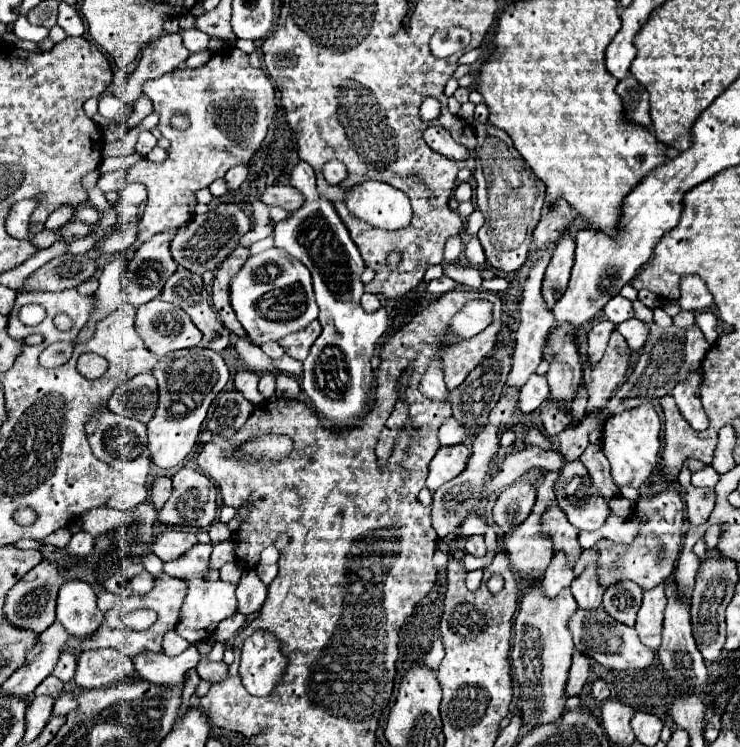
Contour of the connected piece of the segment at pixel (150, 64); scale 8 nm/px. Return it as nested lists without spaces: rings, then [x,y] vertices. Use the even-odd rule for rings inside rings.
[[[165,33],[151,41],[143,53],[137,69],[129,75],[121,99],[125,103],[133,103],[137,99],[137,93],[141,93],[141,85],[149,79],[157,79],[169,71],[175,71],[177,67],[183,67],[191,53],[181,41],[179,33]]]

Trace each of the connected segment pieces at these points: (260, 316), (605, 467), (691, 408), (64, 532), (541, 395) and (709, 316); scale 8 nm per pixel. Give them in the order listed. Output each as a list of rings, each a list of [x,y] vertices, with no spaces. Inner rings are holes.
[[[277,247],[249,255],[245,265],[231,279],[229,299],[237,319],[247,331],[247,337],[255,345],[279,341],[285,335],[307,327],[313,319],[317,319],[319,313],[311,287],[311,273],[301,261],[291,257],[285,249]]]
[[[589,445],[585,449],[585,453],[581,455],[581,463],[587,467],[593,485],[603,493],[603,497],[607,501],[611,501],[613,497],[619,495],[619,487],[611,481],[611,473],[609,473],[609,461],[603,455],[599,445]]]
[[[691,373],[691,377],[687,381],[679,381],[679,385],[675,385],[671,393],[677,401],[679,411],[687,419],[687,423],[695,431],[705,431],[709,427],[709,417],[705,415],[701,399],[699,399],[699,383],[701,383],[699,373]]]
[[[63,527],[63,529],[51,533],[49,537],[45,537],[41,543],[43,545],[53,545],[53,547],[59,547],[59,549],[65,549],[69,545],[69,539],[71,539],[71,531]]]
[[[533,373],[519,393],[519,405],[517,407],[521,413],[531,413],[547,399],[549,399],[549,385],[546,375]]]
[[[711,311],[697,313],[697,315],[695,315],[695,323],[701,327],[705,339],[707,339],[709,343],[715,343],[715,339],[717,339],[717,329],[715,329],[715,327],[717,327],[717,317],[715,317]]]

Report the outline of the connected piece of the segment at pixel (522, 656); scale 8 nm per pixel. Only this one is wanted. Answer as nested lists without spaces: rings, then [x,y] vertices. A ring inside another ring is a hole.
[[[533,579],[529,585],[521,589],[519,613],[513,627],[513,649],[511,649],[511,665],[515,669],[515,677],[519,683],[519,709],[523,713],[525,731],[557,721],[565,711],[565,683],[571,667],[573,641],[567,629],[567,621],[571,613],[575,613],[577,603],[571,595],[571,589],[563,589],[559,597],[545,597],[541,579]]]

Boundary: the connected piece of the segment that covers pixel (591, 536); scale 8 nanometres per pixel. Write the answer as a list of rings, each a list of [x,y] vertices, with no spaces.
[[[579,531],[579,535],[577,535],[577,537],[579,537],[581,551],[595,547],[595,543],[599,541],[599,533],[591,533],[591,531]]]

